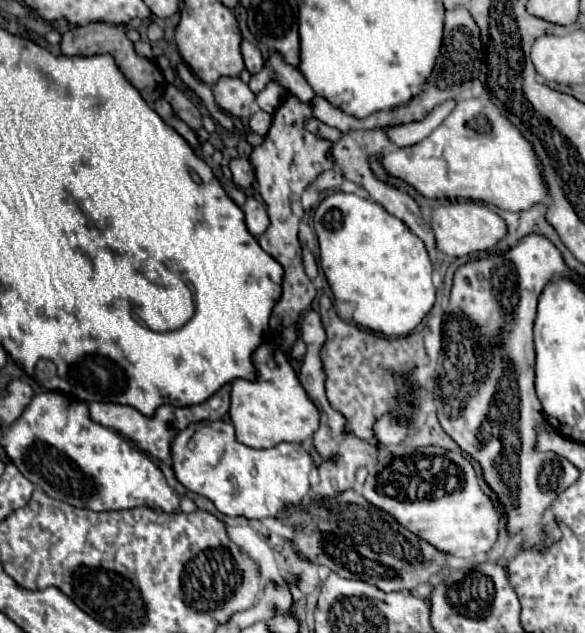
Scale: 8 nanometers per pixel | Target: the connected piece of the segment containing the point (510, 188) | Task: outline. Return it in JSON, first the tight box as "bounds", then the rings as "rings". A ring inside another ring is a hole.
{"bounds":[382,99,548,211],"rings":[[[484,99],[458,101],[456,109],[424,141],[382,155],[382,165],[390,175],[404,179],[424,197],[434,197],[434,199],[460,197],[460,199],[472,199],[472,201],[496,205],[504,211],[522,211],[522,209],[530,209],[536,203],[542,203],[548,197],[548,187],[534,145],[520,133],[518,127],[514,127],[502,115],[502,111],[492,101],[484,101]]]}

